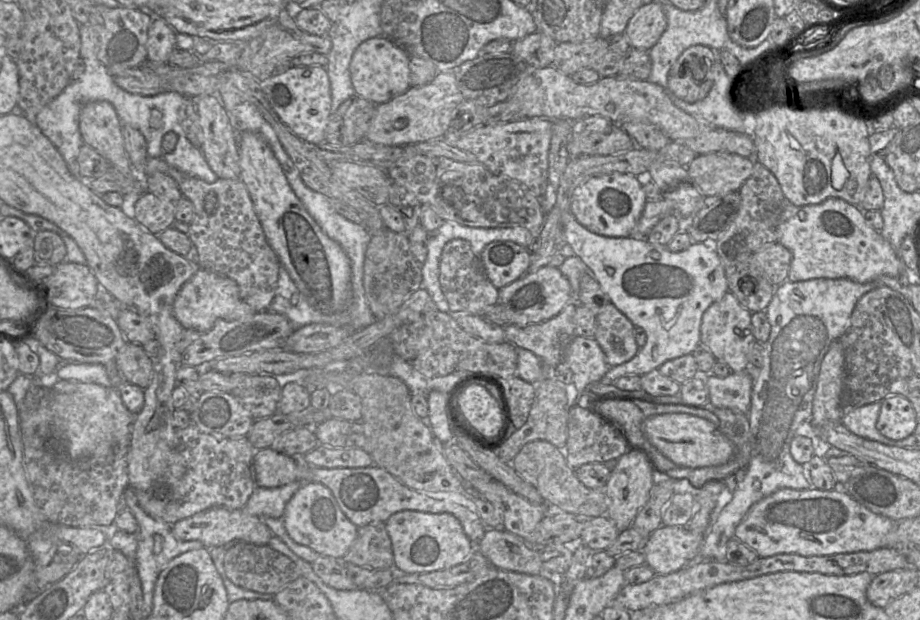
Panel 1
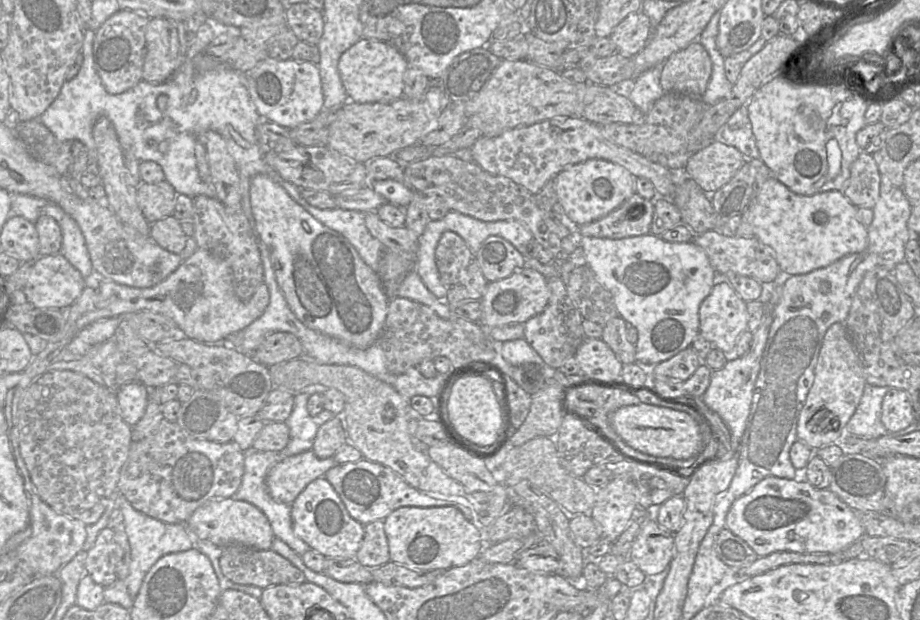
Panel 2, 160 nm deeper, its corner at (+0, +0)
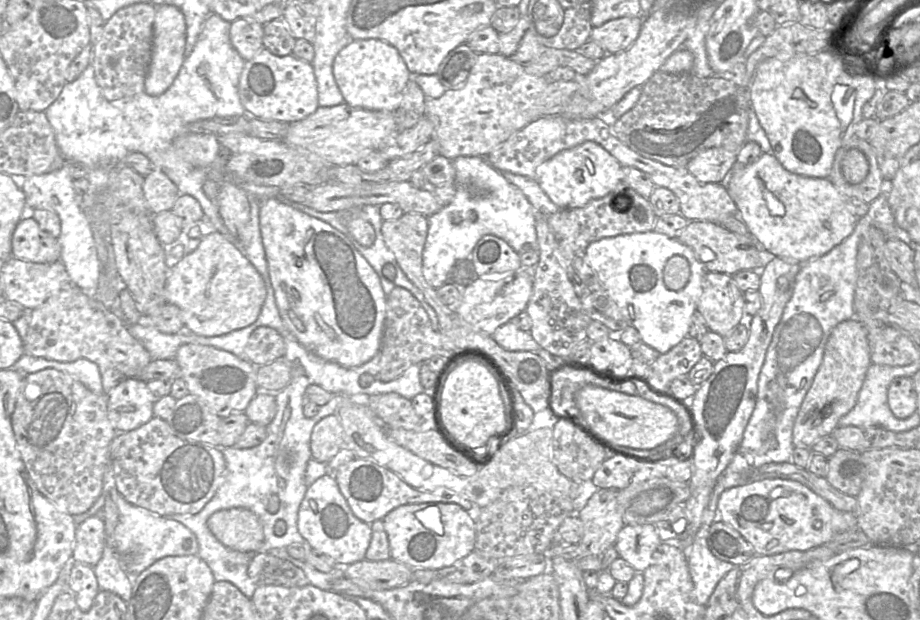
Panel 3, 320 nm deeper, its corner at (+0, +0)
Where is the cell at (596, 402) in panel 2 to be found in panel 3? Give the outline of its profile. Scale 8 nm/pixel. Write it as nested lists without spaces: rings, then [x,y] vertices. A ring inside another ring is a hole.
[[[570,364],[561,365],[551,370],[550,378],[552,381],[552,404],[554,409],[561,413],[576,410],[572,404],[575,401],[574,395],[578,389],[585,385],[595,385],[632,396],[638,395],[634,382],[610,382],[589,370],[577,368]],[[558,402],[563,410],[557,408]]]

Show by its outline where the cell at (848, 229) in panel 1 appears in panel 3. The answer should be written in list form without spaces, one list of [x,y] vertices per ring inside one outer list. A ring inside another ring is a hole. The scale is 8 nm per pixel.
[[[762,153],[754,163],[742,169],[734,170],[733,167],[732,173],[725,182],[725,187],[729,196],[737,206],[738,212],[741,215],[741,220],[746,224],[750,235],[754,238],[755,242],[761,247],[761,249],[767,251],[769,254],[774,255],[775,257],[795,261],[800,264],[825,255],[835,246],[843,242],[853,233],[857,220],[859,219],[850,210],[848,199],[835,188],[828,178],[812,178],[793,174],[787,171],[772,153]]]

